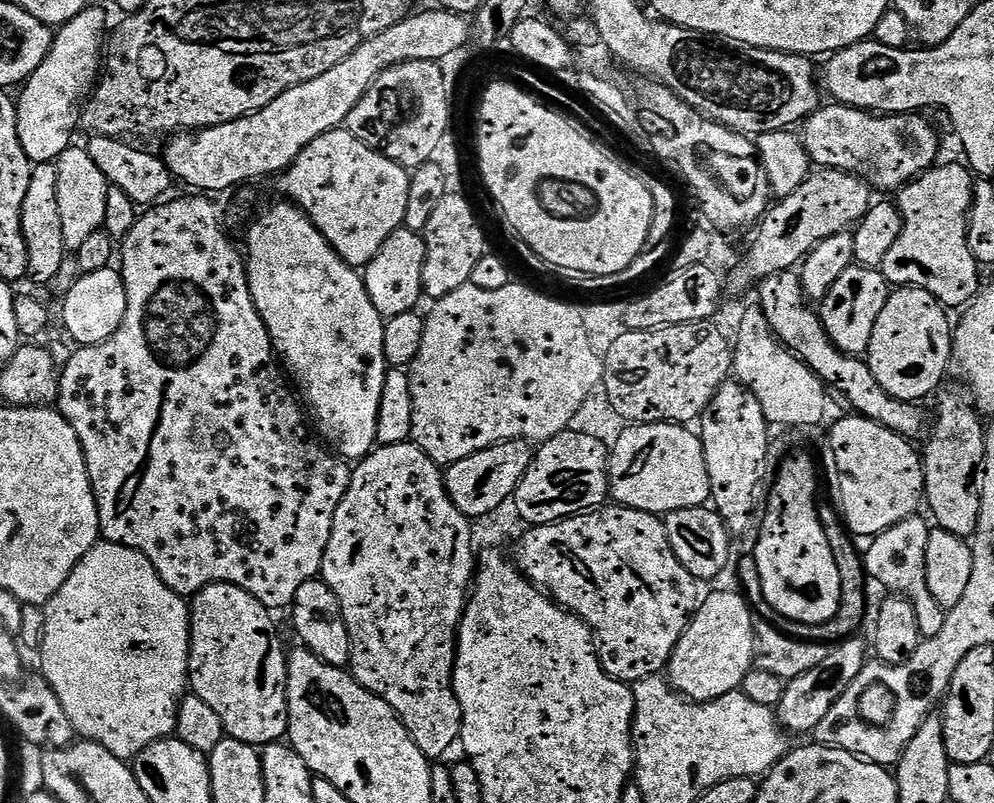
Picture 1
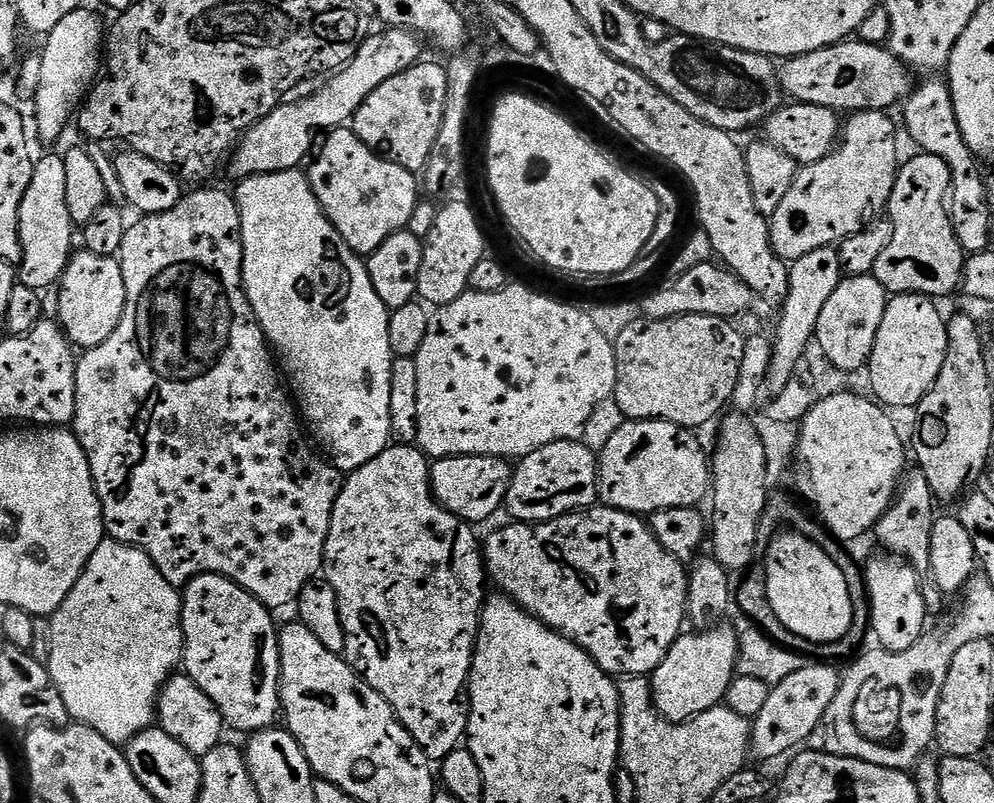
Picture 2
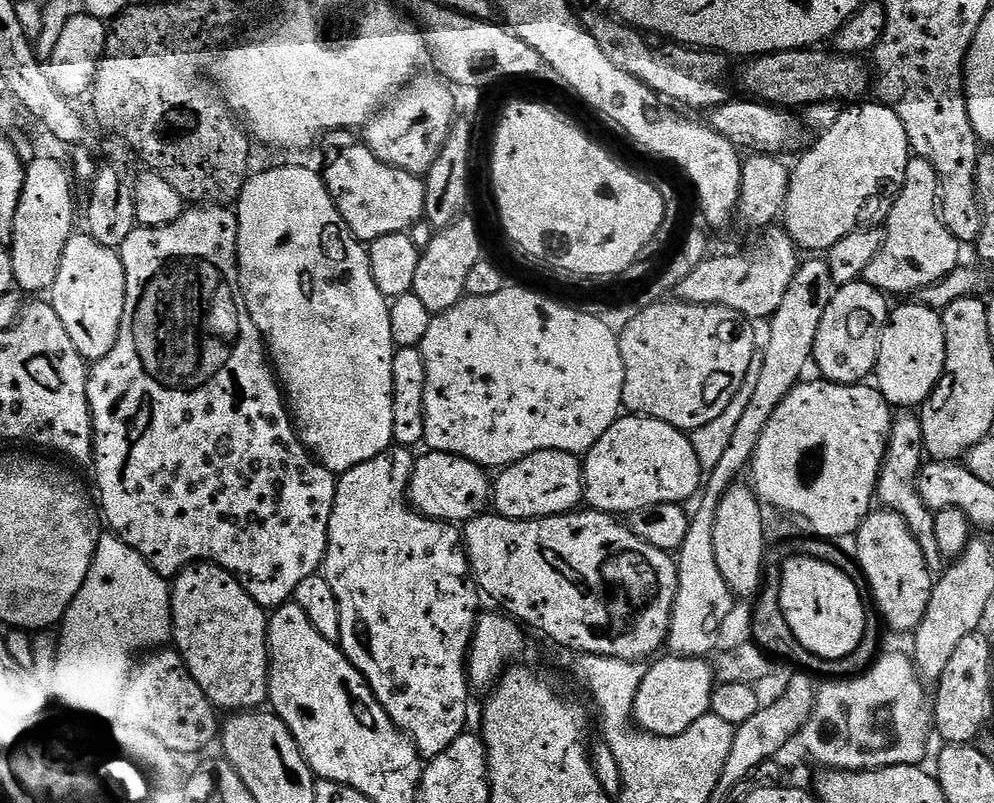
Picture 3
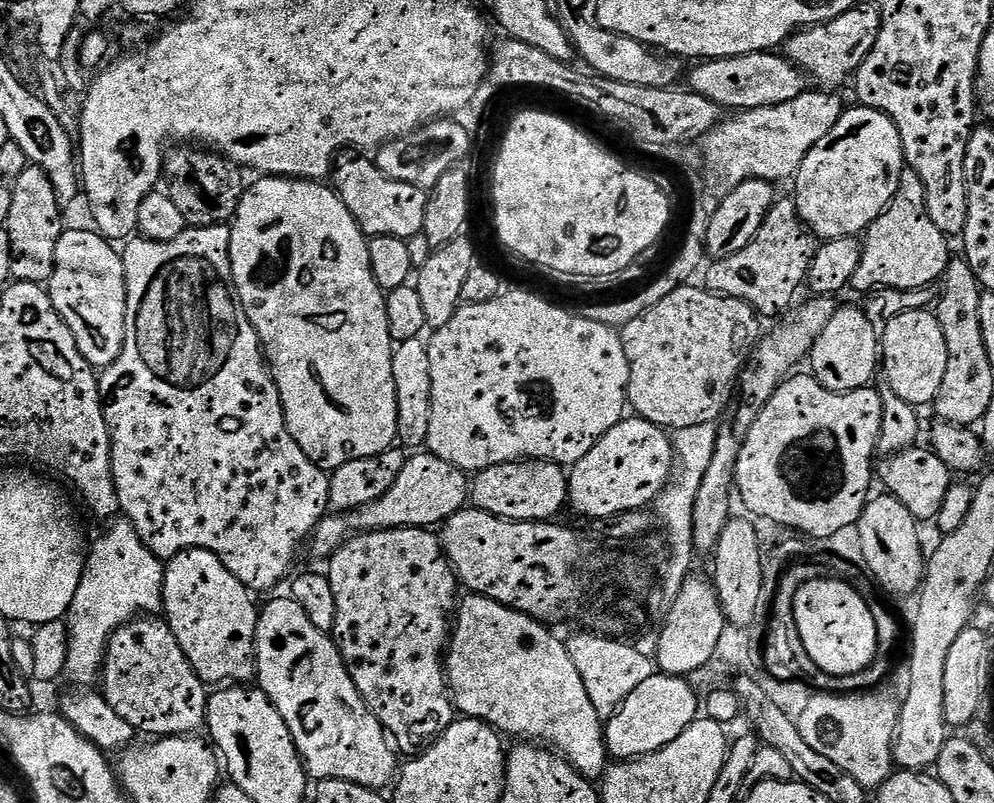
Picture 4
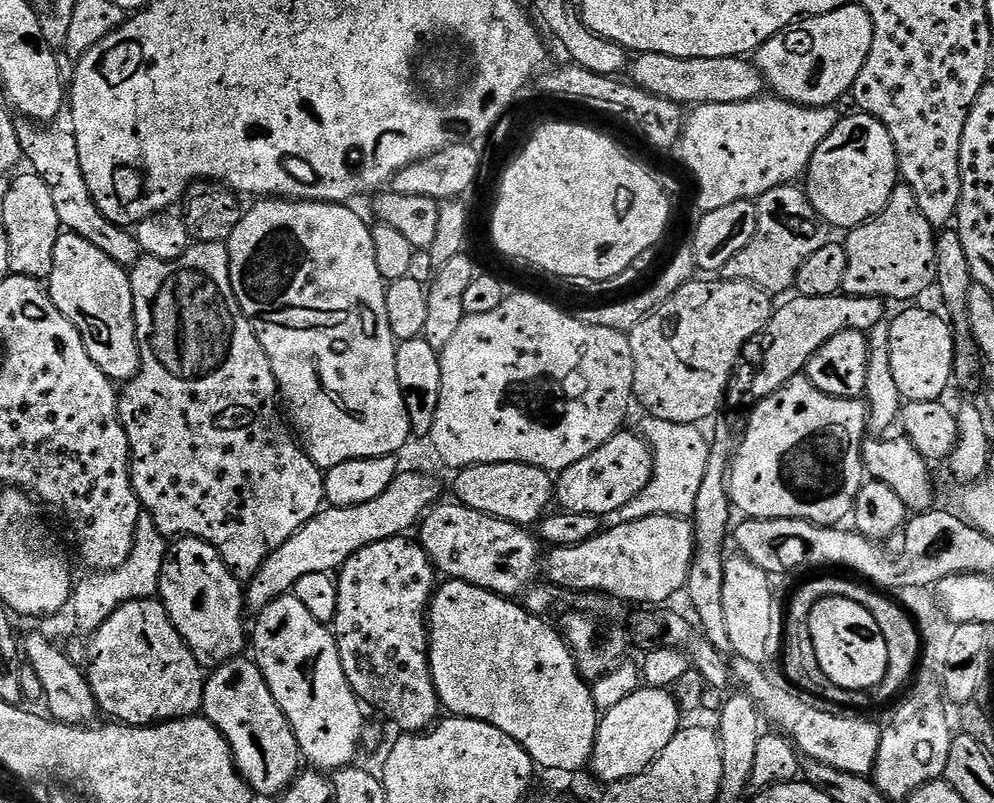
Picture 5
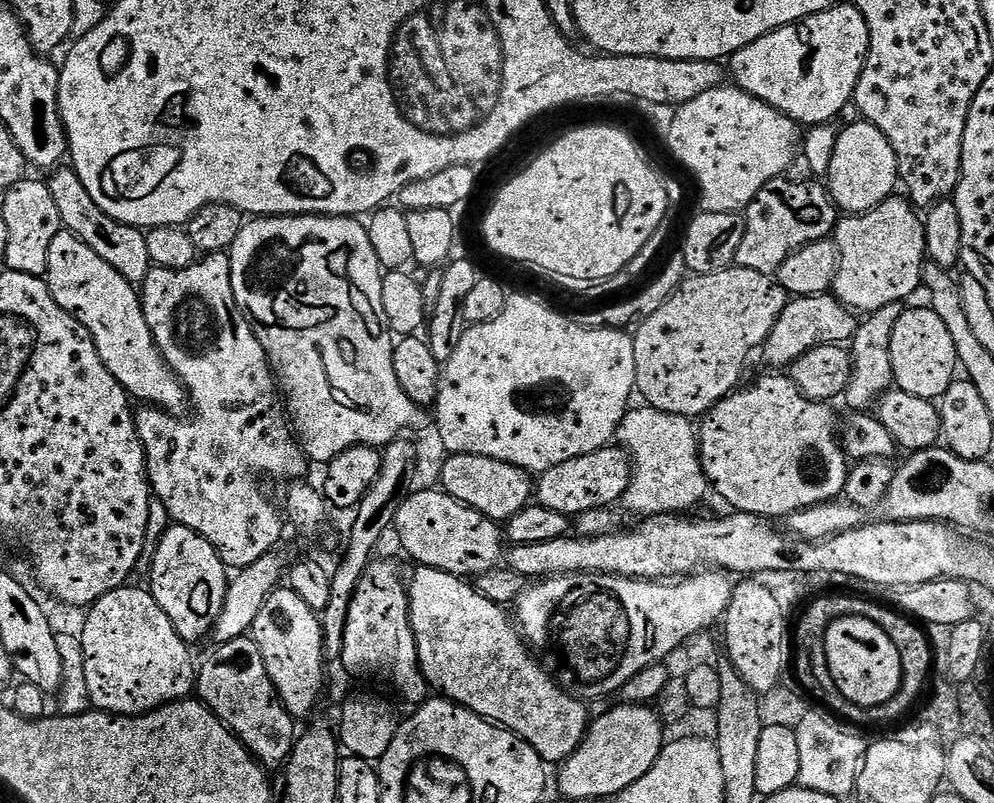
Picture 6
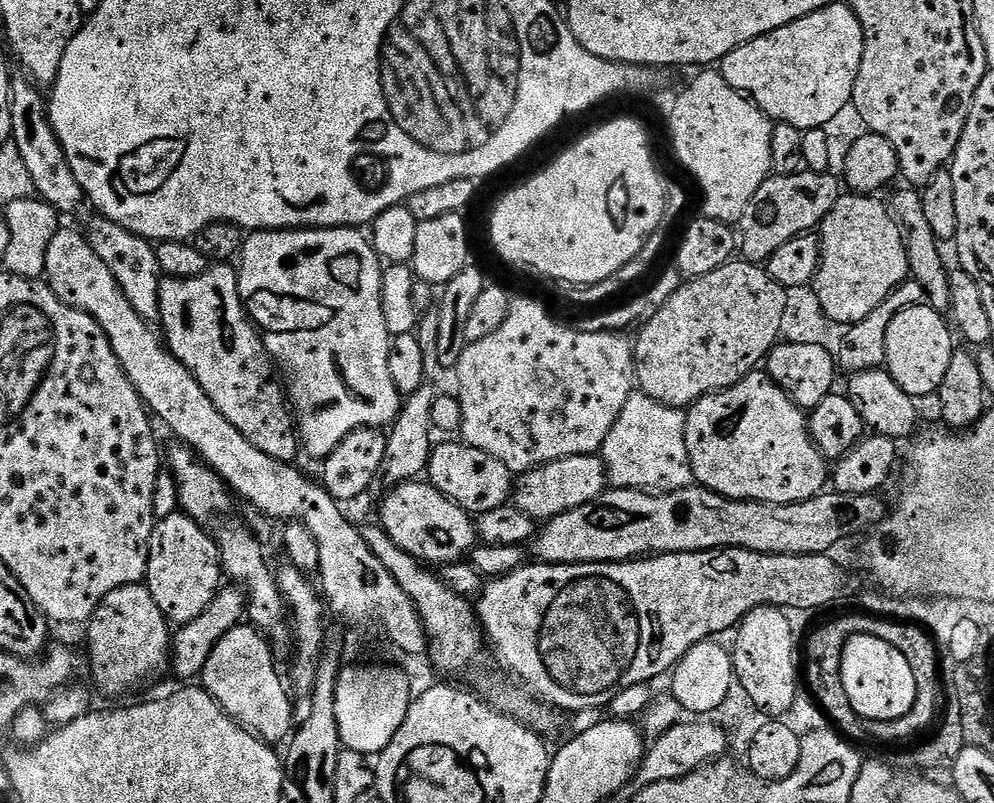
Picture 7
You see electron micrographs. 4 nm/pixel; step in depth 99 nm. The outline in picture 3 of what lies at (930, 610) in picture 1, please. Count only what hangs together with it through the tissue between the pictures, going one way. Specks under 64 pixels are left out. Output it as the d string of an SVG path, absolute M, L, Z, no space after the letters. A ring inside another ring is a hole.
M912 410L901 411L893 419L892 429L888 435L888 449L880 467L880 480L876 483L876 495L879 503L884 503L881 505L887 511L896 512L906 522L906 526L914 534L918 546L922 546L922 554L926 558L929 568L936 570L942 564L942 557L938 550L938 538L934 538L936 513L926 506L919 485L920 471L924 469L925 463L926 453L919 415Z

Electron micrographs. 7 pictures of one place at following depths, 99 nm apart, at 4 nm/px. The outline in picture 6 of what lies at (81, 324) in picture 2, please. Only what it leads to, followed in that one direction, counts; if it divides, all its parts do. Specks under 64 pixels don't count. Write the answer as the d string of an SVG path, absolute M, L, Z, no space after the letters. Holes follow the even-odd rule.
M62 230L54 238L54 242L50 242L46 283L54 302L58 302L62 310L66 310L74 319L82 322L82 326L86 326L98 350L98 358L102 358L106 370L110 370L110 374L118 378L118 382L128 391L133 401L144 400L140 402L173 414L183 413L183 408L189 407L190 397L184 388L184 383L172 373L150 334L150 326L146 326L141 293L130 281L122 278L122 274L118 274L118 270L114 270L110 262L102 262L102 258L98 258L98 254L94 254L94 250L86 246L86 242L79 240L72 232Z

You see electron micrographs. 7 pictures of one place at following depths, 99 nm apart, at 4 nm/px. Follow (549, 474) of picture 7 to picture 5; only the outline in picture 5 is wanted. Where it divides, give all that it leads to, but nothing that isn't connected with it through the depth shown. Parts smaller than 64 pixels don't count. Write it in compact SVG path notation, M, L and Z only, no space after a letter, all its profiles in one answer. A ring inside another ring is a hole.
M628 431L617 432L610 442L598 446L594 454L586 454L582 462L574 462L574 466L559 473L554 484L554 500L563 511L607 518L642 494L652 477L652 448L643 435L635 436Z

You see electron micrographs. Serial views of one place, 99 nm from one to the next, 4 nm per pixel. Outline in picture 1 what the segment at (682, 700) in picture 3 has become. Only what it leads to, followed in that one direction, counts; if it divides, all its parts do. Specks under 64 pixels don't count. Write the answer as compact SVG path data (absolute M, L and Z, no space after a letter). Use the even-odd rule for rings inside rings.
M736 590L712 592L699 601L666 669L667 679L681 696L703 702L717 700L739 689L756 659L754 613L751 611L748 601Z

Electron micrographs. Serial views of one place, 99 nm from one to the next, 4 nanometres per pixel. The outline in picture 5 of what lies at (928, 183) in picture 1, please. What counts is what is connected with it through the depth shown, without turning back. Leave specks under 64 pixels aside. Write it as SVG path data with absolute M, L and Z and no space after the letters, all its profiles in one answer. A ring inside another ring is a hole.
M897 183L896 188L892 191L890 202L884 207L880 213L872 220L867 220L865 224L859 224L856 228L851 229L847 233L848 240L843 241L846 250L846 278L844 279L843 291L850 296L878 296L885 302L891 300L908 300L904 302L912 302L915 296L920 296L928 287L936 284L936 238L937 233L934 231L930 222L926 222L925 216L922 215L922 209L918 207L918 198L914 198L914 190L910 190L910 186L906 183Z

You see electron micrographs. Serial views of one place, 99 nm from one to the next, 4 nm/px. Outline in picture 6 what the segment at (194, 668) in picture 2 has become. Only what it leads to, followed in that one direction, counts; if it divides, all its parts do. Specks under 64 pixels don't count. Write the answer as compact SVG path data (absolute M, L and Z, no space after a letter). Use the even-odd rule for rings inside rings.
M172 524L162 534L162 538L155 541L154 548L156 553L152 556L152 584L150 591L152 597L166 610L166 618L174 622L174 630L183 640L195 642L211 633L216 625L218 614L222 614L222 606L226 602L226 590L230 579L229 569L225 568L224 563L220 561L220 555L194 530L190 530L181 524Z

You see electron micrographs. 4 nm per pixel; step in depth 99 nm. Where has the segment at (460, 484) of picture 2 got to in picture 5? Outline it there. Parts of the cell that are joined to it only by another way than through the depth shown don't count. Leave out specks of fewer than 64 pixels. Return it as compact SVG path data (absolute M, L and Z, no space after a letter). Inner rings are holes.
M400 472L378 498L349 508L325 506L306 526L302 526L252 576L246 584L246 604L259 610L270 606L279 596L291 593L292 587L305 574L335 573L358 550L383 540L403 537L419 525L423 515L441 499L440 488L431 475Z

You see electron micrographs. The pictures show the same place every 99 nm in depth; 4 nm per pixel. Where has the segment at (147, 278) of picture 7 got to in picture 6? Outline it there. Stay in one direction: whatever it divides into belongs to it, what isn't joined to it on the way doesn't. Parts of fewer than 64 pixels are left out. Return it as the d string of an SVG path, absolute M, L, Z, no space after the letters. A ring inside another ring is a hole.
M64 166L51 173L52 177L47 177L46 183L50 194L54 194L54 203L58 206L60 223L67 231L76 235L79 240L86 242L102 262L110 262L122 278L126 278L134 286L143 285L150 269L153 267L150 258L150 250L146 250L146 235L141 229L134 226L126 226L110 214L106 214L96 203L94 198L82 186L78 174L71 167Z

